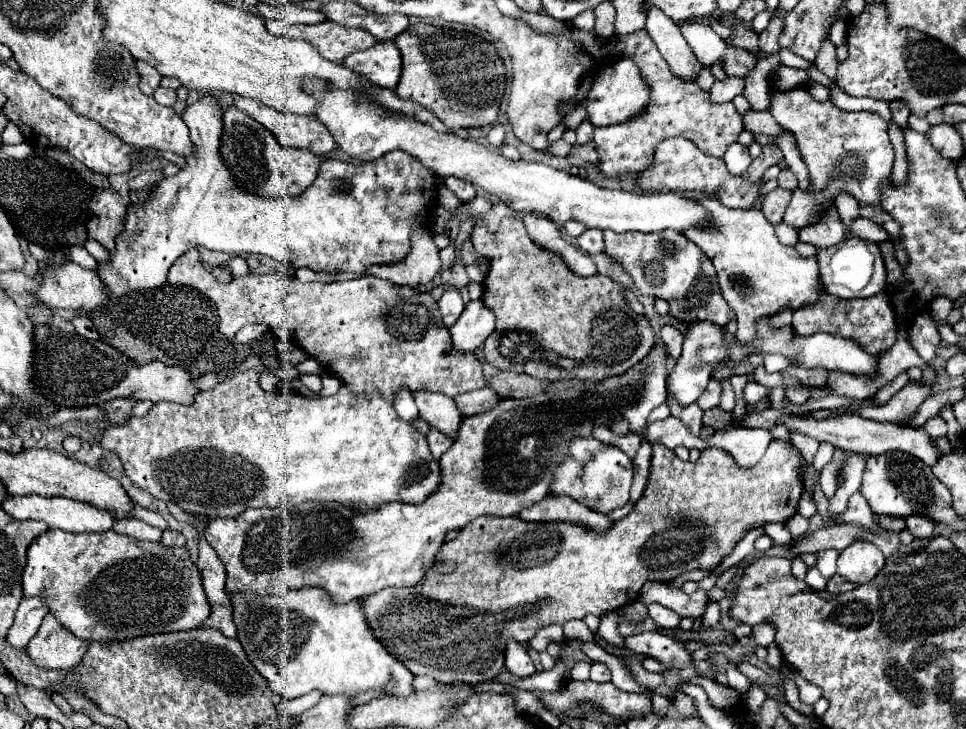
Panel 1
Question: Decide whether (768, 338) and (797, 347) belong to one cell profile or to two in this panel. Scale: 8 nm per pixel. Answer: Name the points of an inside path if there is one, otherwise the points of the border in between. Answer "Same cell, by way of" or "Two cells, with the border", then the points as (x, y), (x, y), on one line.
Same cell, by way of (782, 344)

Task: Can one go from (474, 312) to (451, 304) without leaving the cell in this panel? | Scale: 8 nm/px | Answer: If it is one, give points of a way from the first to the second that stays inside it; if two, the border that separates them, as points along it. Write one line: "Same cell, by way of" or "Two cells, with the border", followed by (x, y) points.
Two cells, with the border (449, 329), (451, 329), (457, 323), (457, 320), (459, 319), (459, 316), (461, 316), (461, 314), (463, 313), (463, 310), (465, 310), (466, 305)

